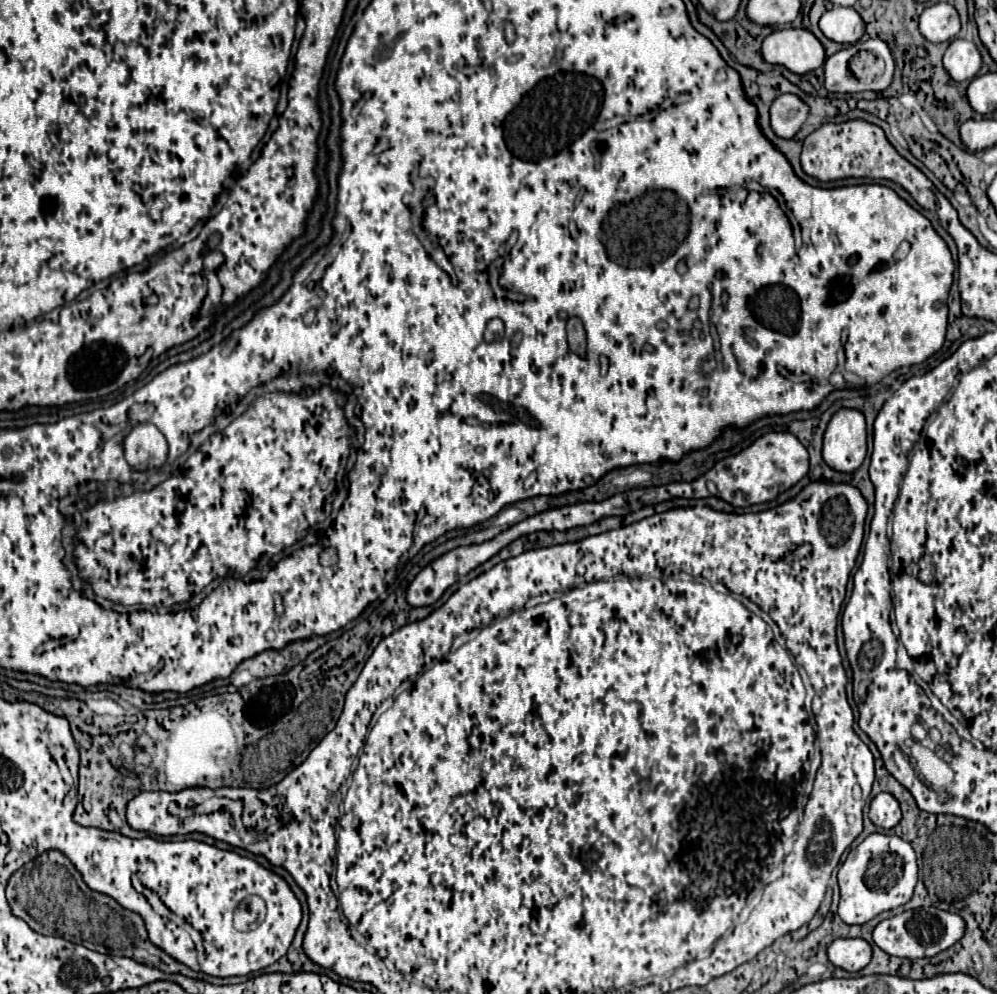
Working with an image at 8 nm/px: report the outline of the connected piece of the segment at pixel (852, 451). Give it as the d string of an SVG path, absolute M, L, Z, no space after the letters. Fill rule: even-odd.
M857 409L833 413L823 435L823 459L837 471L855 471L867 453L865 417Z

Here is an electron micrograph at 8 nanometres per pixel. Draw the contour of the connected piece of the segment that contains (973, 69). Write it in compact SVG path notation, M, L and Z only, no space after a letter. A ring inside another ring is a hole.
M953 39L943 55L943 65L955 81L971 81L979 73L981 63L979 49L967 39Z

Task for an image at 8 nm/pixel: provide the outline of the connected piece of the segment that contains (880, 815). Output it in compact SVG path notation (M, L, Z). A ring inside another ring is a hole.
M879 793L871 801L869 817L877 827L891 829L901 821L901 807L899 801L891 793Z

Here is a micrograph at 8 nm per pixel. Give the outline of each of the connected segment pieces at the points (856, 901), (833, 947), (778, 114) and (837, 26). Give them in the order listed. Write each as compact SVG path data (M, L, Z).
M871 833L857 845L855 857L847 857L839 869L839 917L849 925L863 925L881 911L907 903L917 885L917 857L913 847L897 835Z
M835 939L829 945L827 955L835 967L857 973L871 961L871 945L863 939Z
M779 95L771 105L771 127L779 137L791 139L809 117L809 105L797 95Z
M833 7L819 21L821 31L837 43L857 43L865 35L865 21L853 7Z

